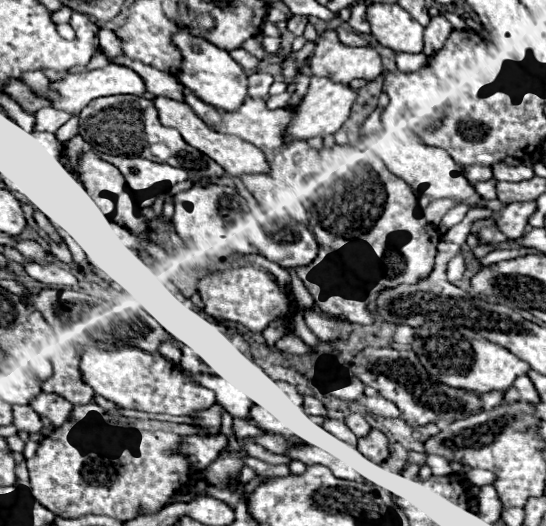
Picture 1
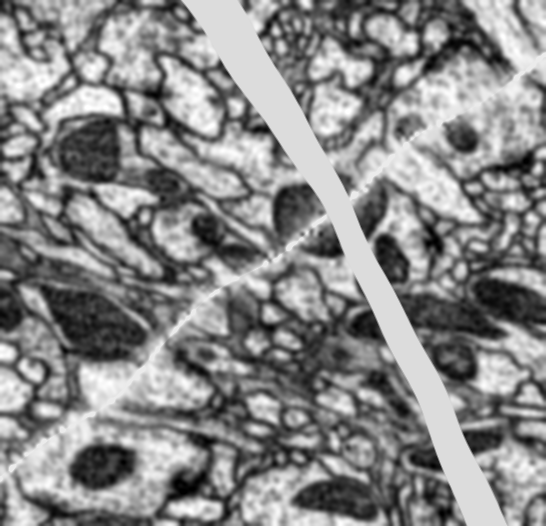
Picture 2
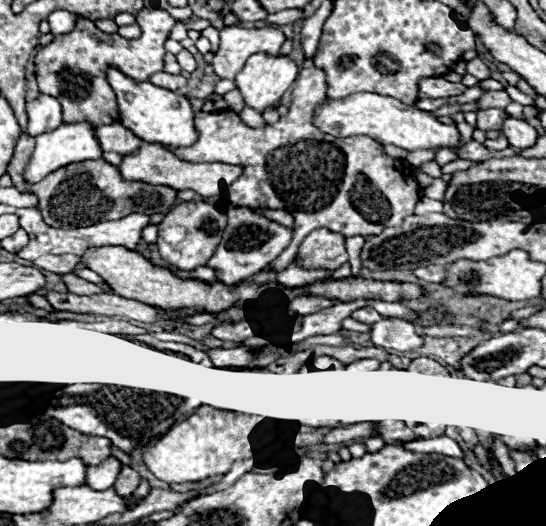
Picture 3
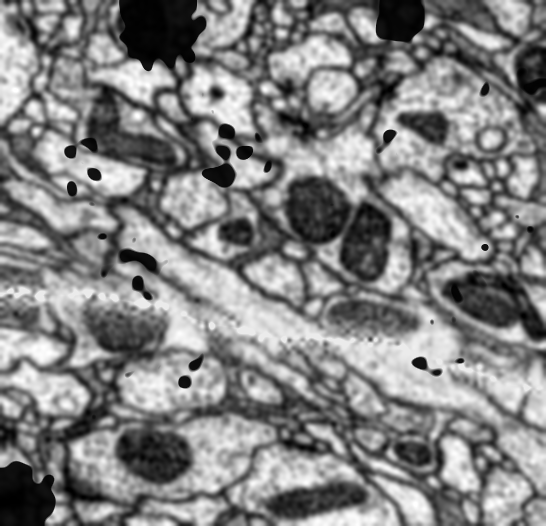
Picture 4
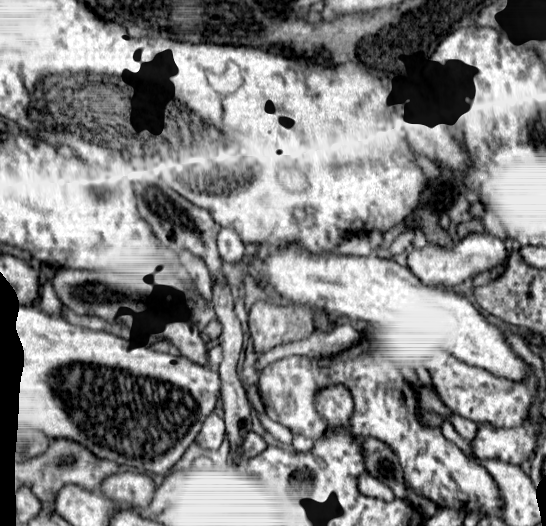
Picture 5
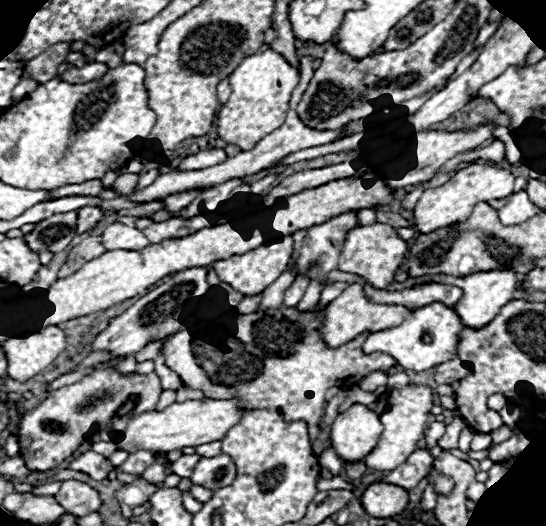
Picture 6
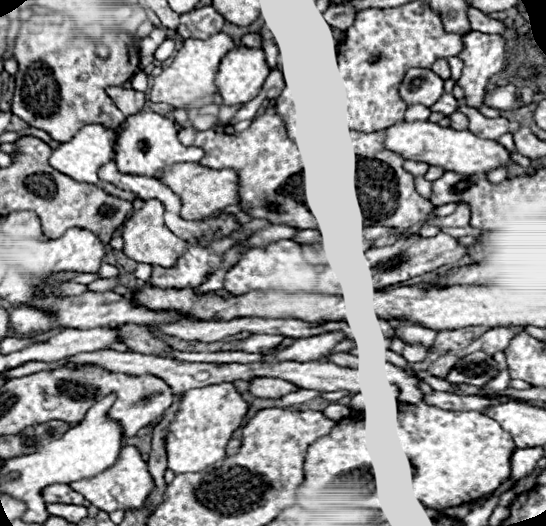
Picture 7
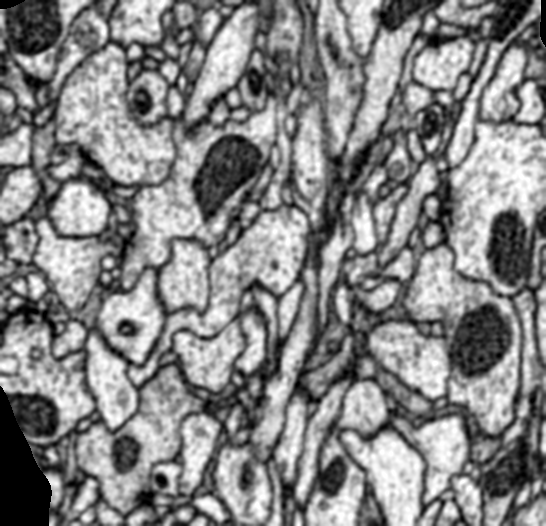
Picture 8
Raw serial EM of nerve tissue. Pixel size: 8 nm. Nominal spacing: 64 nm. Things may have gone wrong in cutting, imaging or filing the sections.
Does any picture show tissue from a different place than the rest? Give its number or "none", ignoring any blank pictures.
5

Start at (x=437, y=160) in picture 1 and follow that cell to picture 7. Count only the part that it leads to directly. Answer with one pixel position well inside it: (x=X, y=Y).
(x=460, y=152)

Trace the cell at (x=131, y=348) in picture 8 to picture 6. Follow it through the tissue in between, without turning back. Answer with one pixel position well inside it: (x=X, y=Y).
(x=427, y=338)

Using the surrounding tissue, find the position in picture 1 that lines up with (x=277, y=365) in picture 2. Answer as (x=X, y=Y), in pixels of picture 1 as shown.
(x=297, y=349)

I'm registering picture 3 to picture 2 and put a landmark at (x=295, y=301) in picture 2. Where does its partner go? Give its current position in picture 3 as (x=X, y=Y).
(x=316, y=263)

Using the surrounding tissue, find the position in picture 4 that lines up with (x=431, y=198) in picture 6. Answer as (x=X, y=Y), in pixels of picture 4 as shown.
(x=110, y=185)

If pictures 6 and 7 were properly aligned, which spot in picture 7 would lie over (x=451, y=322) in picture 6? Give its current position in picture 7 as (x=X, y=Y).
(x=114, y=146)

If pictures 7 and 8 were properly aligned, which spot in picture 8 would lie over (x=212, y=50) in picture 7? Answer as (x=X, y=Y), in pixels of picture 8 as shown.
(x=52, y=236)

